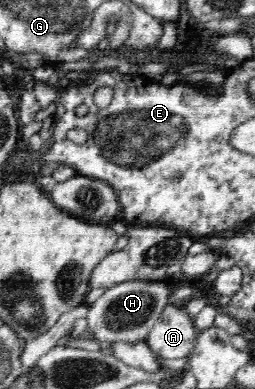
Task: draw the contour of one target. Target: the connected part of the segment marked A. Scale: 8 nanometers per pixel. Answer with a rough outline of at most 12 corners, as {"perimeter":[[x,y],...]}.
{"perimeter":[[171,303],[144,341],[156,357],[188,358],[194,318]]}

